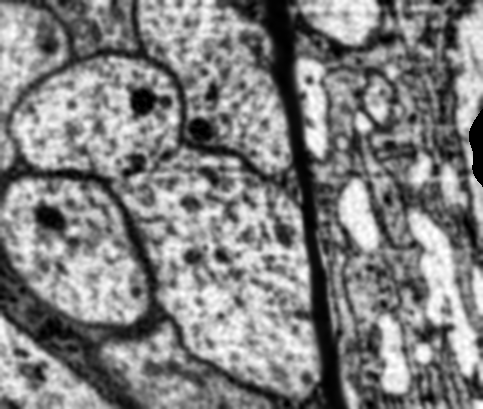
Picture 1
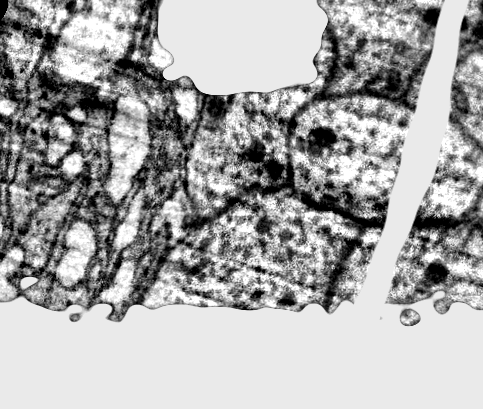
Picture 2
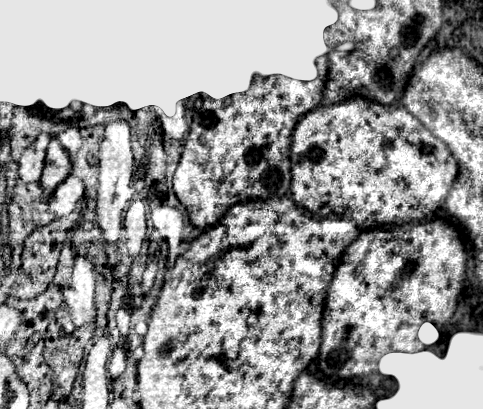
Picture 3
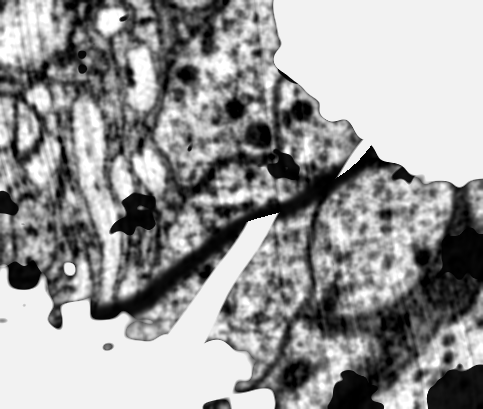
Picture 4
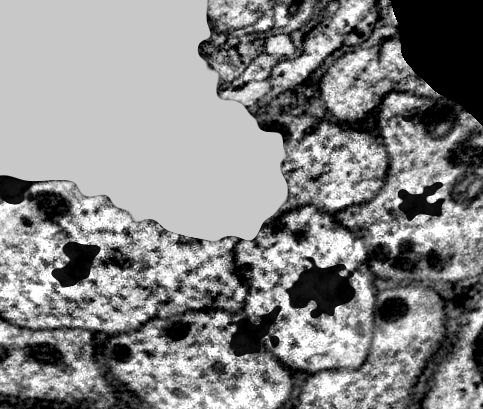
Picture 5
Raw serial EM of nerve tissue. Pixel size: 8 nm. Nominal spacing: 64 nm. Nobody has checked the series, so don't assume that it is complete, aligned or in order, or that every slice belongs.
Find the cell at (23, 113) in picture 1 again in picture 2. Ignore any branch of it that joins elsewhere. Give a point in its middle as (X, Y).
(373, 157)

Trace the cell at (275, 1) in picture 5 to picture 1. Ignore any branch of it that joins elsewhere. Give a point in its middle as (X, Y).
(329, 3)

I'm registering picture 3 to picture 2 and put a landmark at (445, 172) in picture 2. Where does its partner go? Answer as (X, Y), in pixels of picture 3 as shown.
(410, 165)

